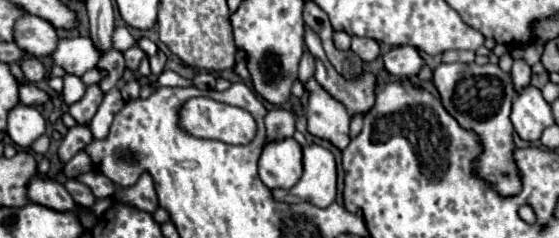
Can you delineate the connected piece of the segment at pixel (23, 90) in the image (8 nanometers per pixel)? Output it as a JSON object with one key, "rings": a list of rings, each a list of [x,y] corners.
{"rings":[[[32,83],[20,85],[18,95],[20,95],[20,103],[24,103],[24,105],[40,105],[40,103],[48,101],[48,95]]]}

